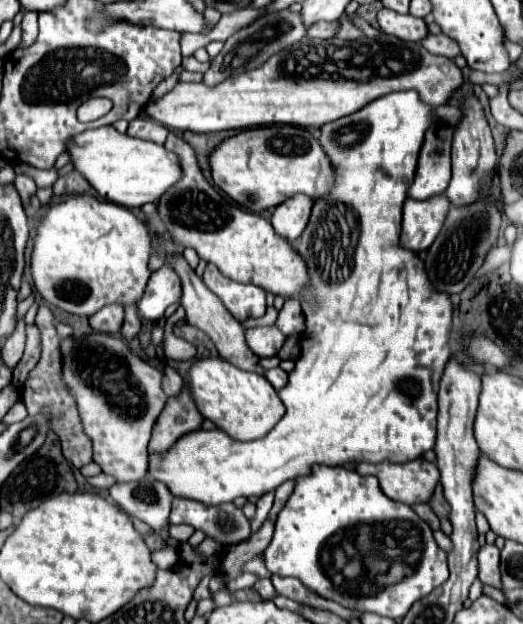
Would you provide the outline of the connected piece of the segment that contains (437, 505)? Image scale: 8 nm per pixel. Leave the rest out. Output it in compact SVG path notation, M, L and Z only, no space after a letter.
M438 484L436 490L434 490L434 496L432 496L432 500L430 500L430 506L432 506L432 510L434 510L440 518L448 518L450 510L448 510L448 502L446 502L446 498L444 498L444 492L442 492L442 486L440 486L440 484Z

